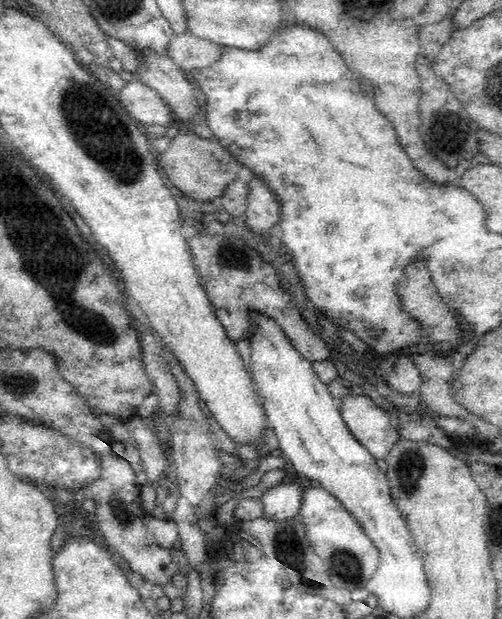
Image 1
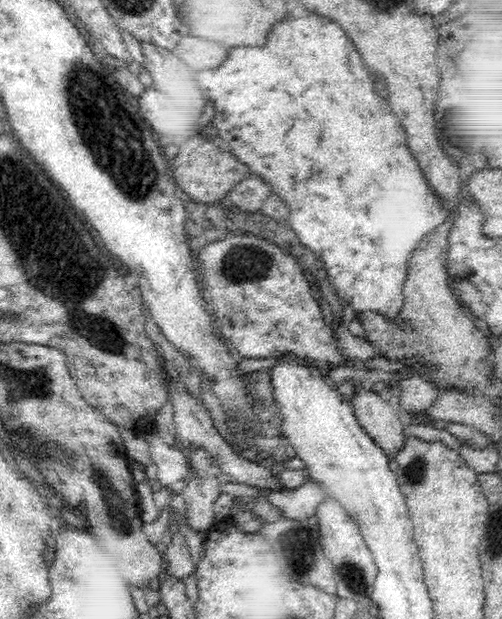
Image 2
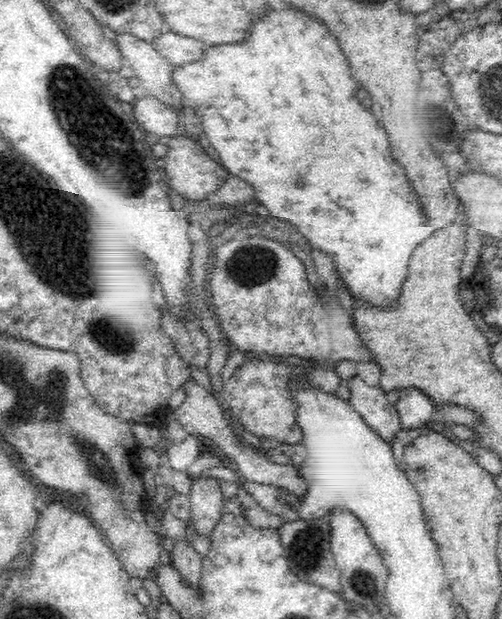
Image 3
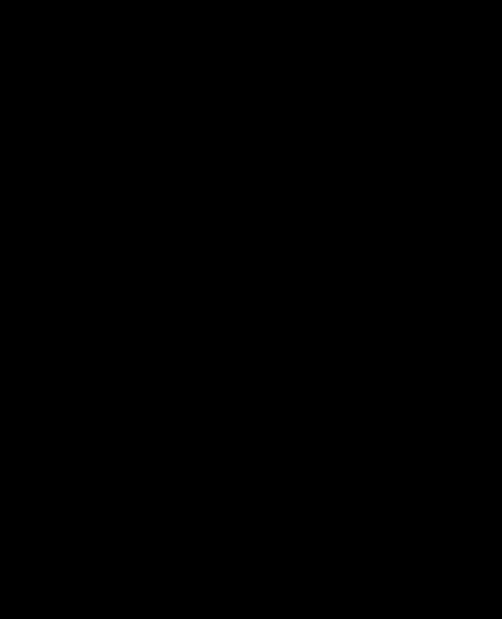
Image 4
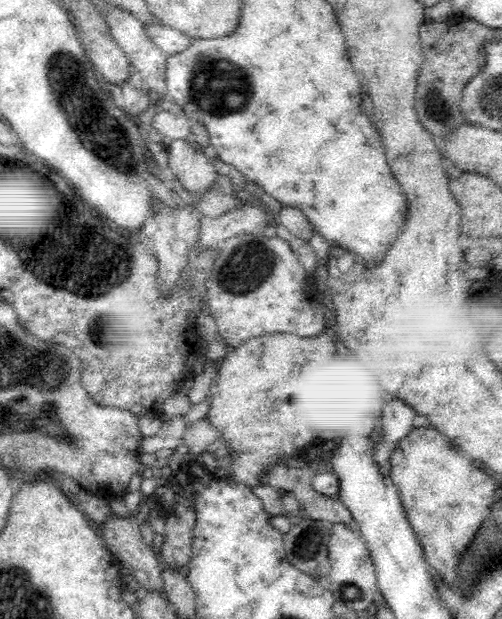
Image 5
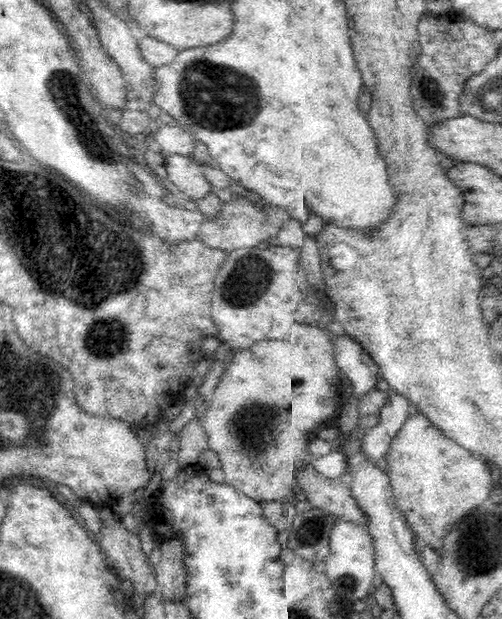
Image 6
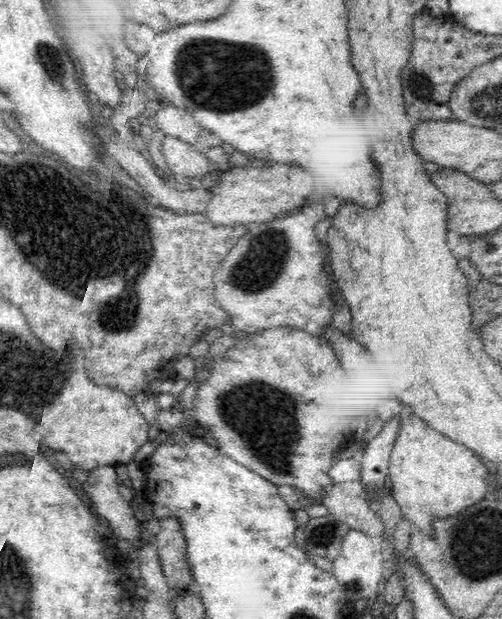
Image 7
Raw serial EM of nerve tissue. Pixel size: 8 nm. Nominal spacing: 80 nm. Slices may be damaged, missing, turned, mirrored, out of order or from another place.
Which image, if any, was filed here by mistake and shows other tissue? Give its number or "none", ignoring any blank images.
none

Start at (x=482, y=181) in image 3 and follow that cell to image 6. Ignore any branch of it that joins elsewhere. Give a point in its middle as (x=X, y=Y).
(x=490, y=198)

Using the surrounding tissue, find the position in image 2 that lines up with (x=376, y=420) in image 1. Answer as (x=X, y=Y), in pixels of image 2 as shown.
(x=391, y=425)

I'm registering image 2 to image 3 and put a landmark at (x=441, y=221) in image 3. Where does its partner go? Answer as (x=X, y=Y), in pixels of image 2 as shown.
(x=446, y=219)

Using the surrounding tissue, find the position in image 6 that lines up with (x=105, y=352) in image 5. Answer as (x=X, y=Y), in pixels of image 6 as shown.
(x=98, y=365)

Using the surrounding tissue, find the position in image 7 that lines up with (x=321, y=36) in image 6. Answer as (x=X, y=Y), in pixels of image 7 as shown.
(x=327, y=36)

